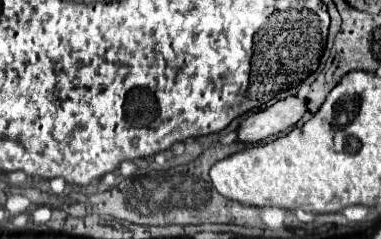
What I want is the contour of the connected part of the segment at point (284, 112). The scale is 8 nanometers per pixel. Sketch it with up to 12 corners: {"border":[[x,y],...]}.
{"border":[[285,97],[251,113],[237,141],[259,143],[293,127],[305,101]]}

